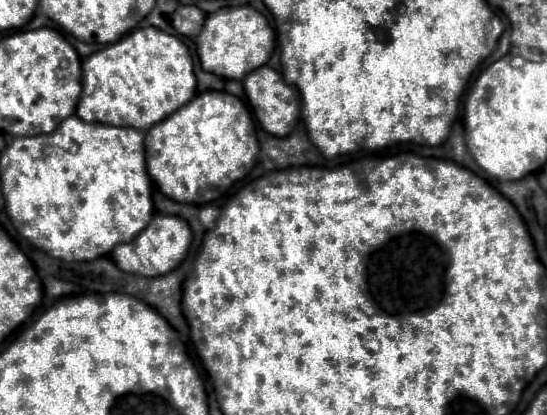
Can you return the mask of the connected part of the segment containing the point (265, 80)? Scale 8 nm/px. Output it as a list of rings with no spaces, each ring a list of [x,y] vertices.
[[[267,65],[249,73],[245,77],[243,85],[245,85],[249,105],[257,117],[257,121],[261,123],[261,127],[275,137],[285,137],[293,129],[293,125],[297,123],[297,117],[299,117],[299,93],[297,93],[297,89],[287,85],[283,81],[283,77]]]

